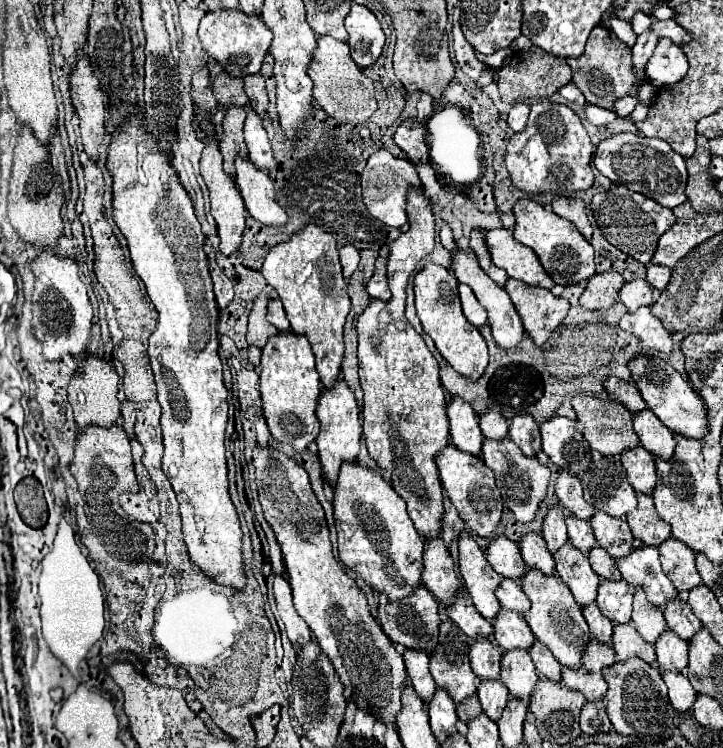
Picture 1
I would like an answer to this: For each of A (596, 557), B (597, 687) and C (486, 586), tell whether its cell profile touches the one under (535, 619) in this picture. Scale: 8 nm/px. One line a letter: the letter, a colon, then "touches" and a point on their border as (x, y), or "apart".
A: apart
B: touches (581, 659)
C: apart

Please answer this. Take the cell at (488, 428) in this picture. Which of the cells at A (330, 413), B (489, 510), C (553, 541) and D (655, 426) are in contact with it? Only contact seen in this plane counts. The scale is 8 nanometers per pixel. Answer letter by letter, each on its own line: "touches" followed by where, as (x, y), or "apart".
A: apart
B: apart
C: apart
D: apart

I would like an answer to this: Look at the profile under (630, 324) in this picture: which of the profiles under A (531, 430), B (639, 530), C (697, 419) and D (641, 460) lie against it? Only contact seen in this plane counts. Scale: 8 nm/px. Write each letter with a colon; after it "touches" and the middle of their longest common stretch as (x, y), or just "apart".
A: apart
B: apart
C: touches (656, 355)
D: apart

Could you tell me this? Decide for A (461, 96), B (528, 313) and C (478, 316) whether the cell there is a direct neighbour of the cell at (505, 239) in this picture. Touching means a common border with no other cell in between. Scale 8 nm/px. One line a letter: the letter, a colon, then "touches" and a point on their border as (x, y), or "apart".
A: apart
B: touches (529, 284)
C: apart

